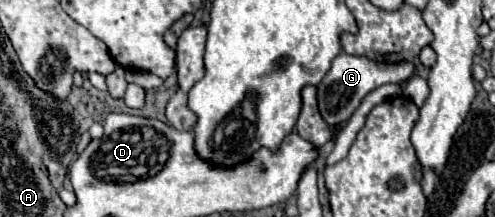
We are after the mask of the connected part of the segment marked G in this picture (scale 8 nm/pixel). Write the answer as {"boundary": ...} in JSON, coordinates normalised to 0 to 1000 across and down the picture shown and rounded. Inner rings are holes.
{"boundary":[[[687,244],[675,281],[667,327],[642,382],[642,493],[663,576],[687,576],[711,539],[723,502],[735,438],[776,382],[816,382],[836,346],[836,300],[828,281],[808,290],[760,290],[743,263],[715,263],[703,244]]]}

